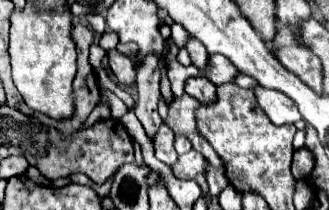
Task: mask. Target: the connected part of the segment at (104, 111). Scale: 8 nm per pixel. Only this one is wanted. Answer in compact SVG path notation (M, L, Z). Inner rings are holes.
M99 103L98 106L92 111L88 119L83 124L83 128L87 129L91 127L94 123L102 119L108 119L111 117L110 109L104 104Z

